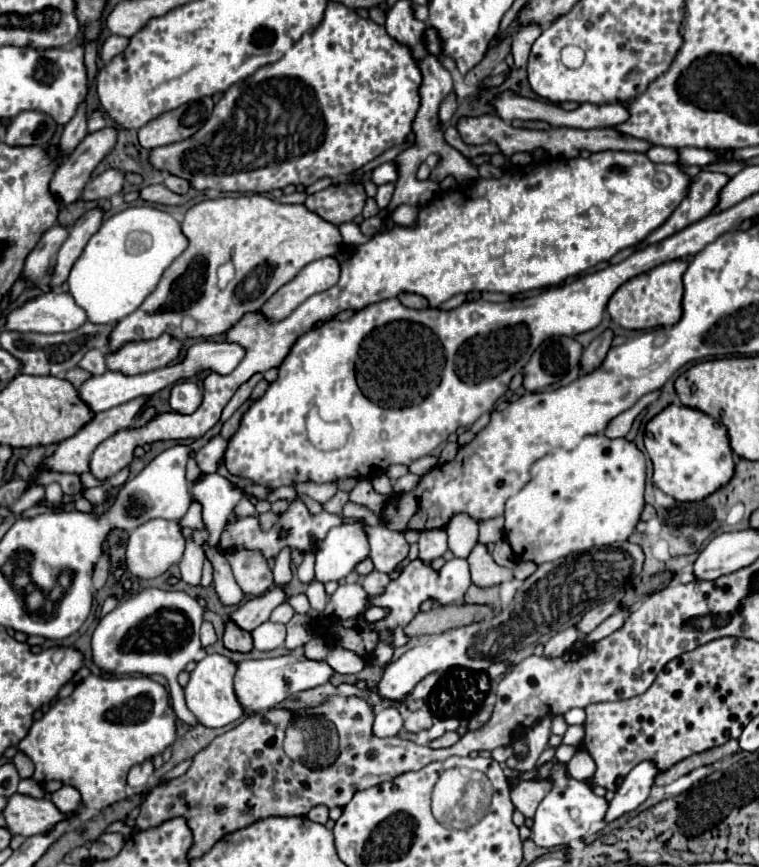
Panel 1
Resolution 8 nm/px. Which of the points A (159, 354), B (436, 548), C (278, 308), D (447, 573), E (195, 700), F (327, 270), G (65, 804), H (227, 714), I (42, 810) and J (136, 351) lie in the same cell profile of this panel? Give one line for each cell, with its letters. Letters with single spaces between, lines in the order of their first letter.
A J
B
C F
D
E H
G
I

